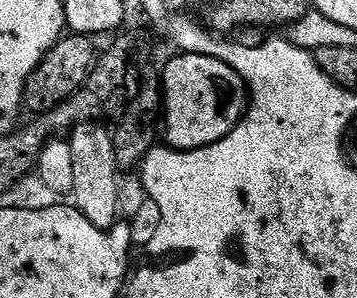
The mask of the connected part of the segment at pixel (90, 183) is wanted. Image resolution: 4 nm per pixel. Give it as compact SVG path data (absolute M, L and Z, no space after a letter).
M84 122L71 131L68 143L71 148L71 161L75 167L75 184L73 185L71 202L80 214L87 216L87 220L91 224L95 224L97 230L109 232L114 229L112 226L117 222L117 174L119 175L119 167L115 160L112 133L108 129L105 131L103 127L104 125L95 122Z

